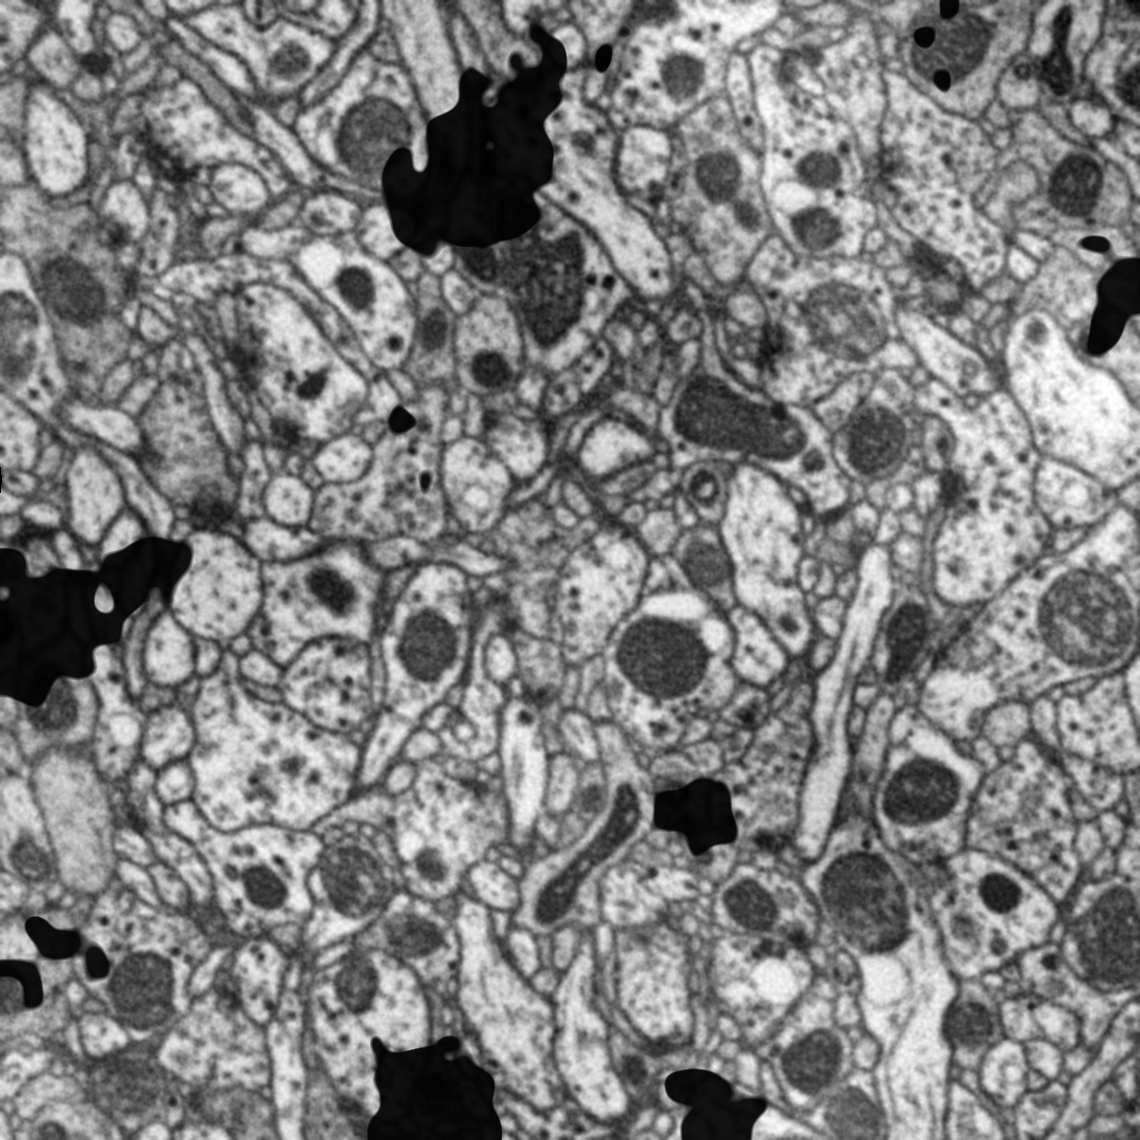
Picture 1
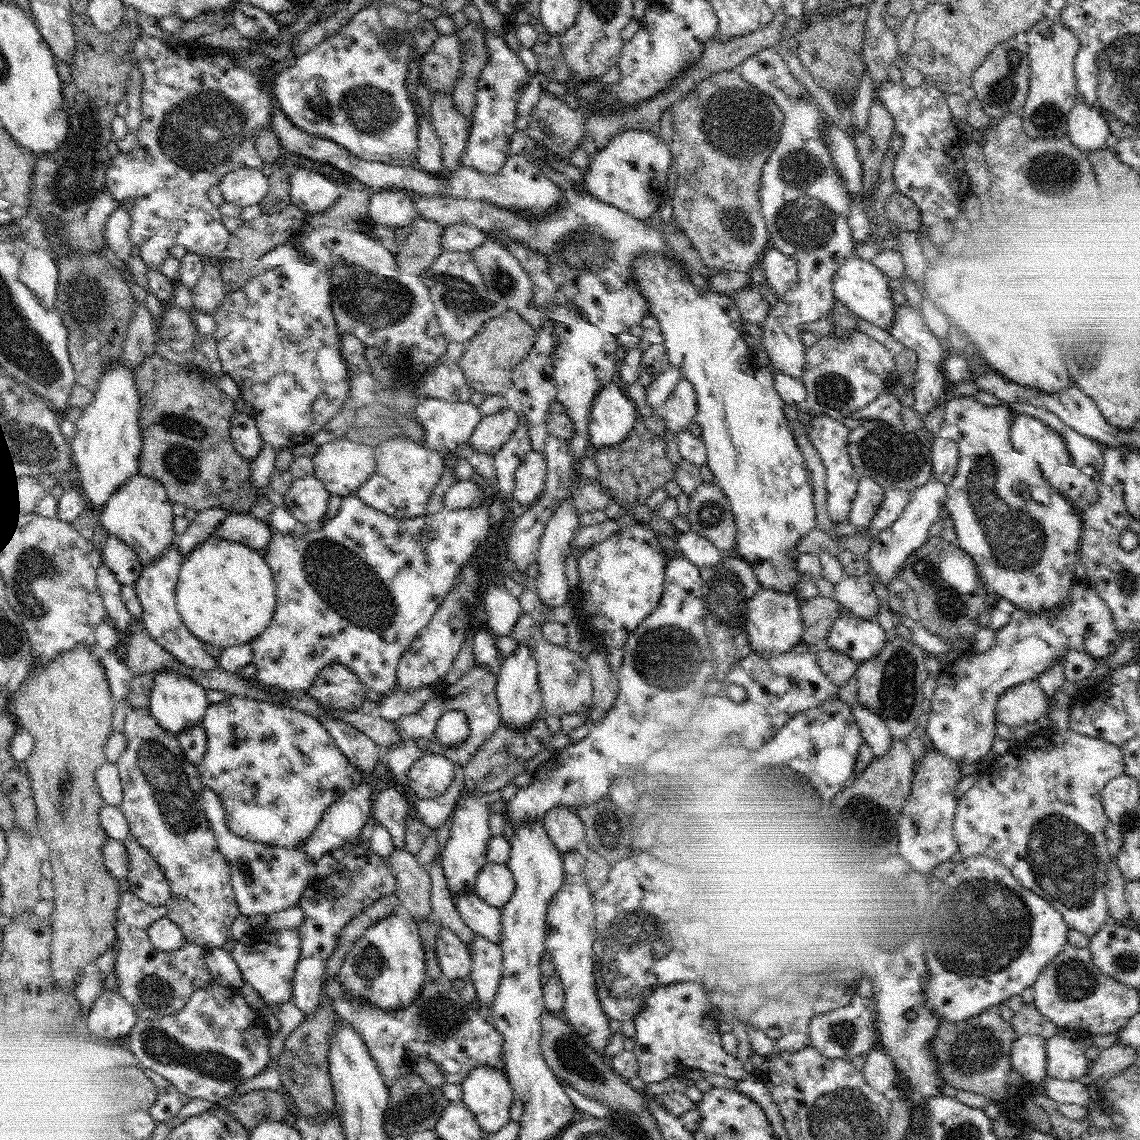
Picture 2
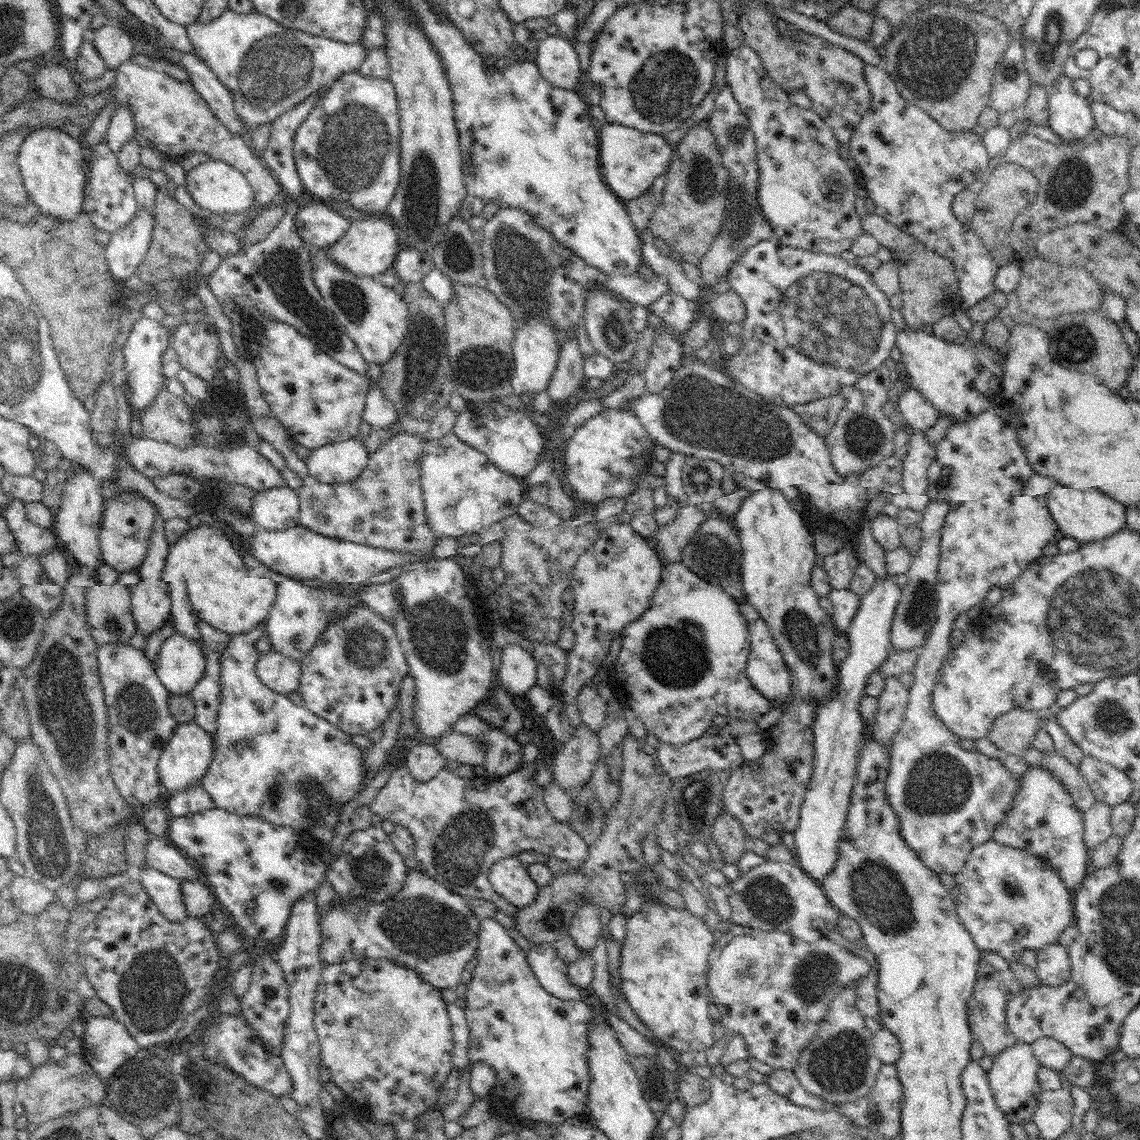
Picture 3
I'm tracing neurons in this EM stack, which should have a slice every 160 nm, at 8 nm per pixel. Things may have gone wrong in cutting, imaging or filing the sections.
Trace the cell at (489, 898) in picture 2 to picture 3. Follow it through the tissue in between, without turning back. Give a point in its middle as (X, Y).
(509, 879)

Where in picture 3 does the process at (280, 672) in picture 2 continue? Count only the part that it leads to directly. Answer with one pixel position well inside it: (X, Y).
(301, 613)

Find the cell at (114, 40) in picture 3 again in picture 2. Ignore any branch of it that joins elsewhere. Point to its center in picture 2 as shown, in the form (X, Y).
(106, 12)

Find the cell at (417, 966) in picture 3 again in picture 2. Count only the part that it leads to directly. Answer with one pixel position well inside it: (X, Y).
(454, 957)

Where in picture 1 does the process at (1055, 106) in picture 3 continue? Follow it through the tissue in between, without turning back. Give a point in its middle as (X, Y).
(1096, 122)

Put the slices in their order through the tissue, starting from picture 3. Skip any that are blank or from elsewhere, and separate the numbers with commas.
3, 1, 2

